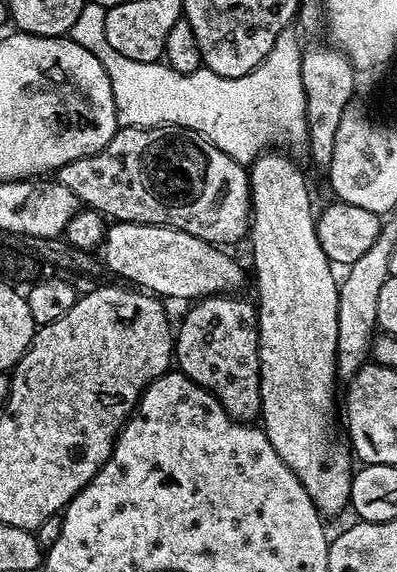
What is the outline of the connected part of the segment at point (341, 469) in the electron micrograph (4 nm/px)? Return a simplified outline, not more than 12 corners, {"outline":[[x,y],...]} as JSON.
{"outline":[[248,167],[260,421],[322,515],[355,462],[329,436],[339,278],[305,174]]}

